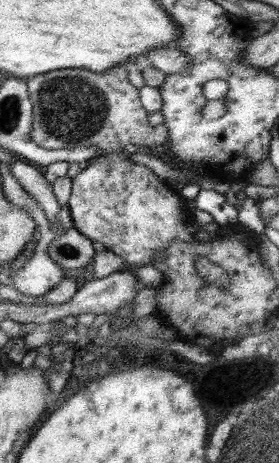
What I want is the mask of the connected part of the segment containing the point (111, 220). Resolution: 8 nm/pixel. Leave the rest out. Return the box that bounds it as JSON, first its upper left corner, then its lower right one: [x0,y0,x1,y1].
[27,65,197,265]

